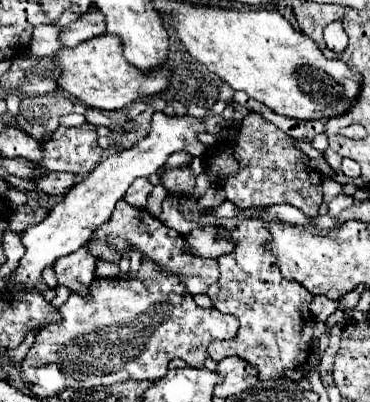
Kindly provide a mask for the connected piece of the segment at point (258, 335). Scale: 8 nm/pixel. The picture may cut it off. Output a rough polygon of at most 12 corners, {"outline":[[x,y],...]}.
{"outline":[[267,223],[237,241],[207,295],[239,319],[209,357],[237,355],[259,381],[309,357],[313,295],[265,247]]}

